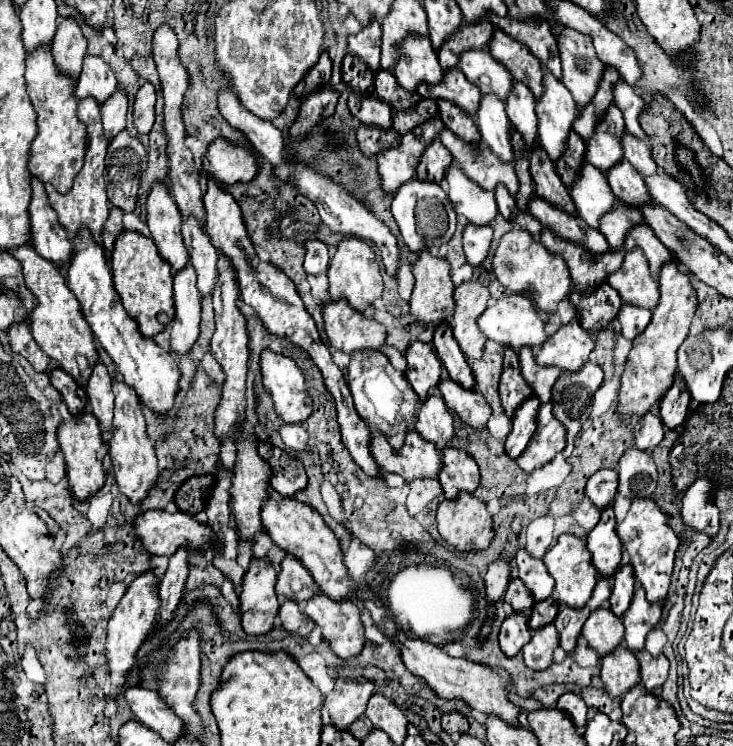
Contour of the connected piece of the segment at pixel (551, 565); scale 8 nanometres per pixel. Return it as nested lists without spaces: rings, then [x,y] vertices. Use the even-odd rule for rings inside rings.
[[[563,534],[563,536],[559,536],[557,544],[551,550],[547,550],[547,554],[543,556],[543,562],[547,566],[549,576],[555,580],[553,598],[559,604],[565,604],[565,606],[569,604],[571,608],[583,608],[591,598],[593,586],[597,584],[597,570],[591,564],[589,550],[587,550],[585,542],[573,534]]]

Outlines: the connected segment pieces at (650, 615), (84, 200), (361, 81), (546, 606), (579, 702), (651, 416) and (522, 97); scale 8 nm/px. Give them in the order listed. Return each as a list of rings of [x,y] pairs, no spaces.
[[[637,588],[629,610],[623,614],[625,624],[625,642],[627,648],[637,652],[645,648],[645,636],[651,628],[655,628],[661,620],[661,604],[649,604],[645,598],[645,590]]]
[[[83,98],[79,100],[79,110],[77,116],[81,116],[81,122],[87,124],[87,152],[85,152],[85,164],[81,168],[81,172],[75,176],[73,186],[69,188],[69,192],[61,194],[61,198],[57,198],[55,202],[51,202],[53,210],[59,216],[59,222],[65,226],[65,230],[69,234],[75,234],[79,228],[89,228],[95,236],[95,242],[101,244],[101,230],[105,224],[105,218],[109,216],[109,202],[107,202],[107,194],[105,194],[105,152],[107,152],[107,138],[103,134],[103,126],[101,126],[101,112],[99,112],[99,104],[95,98]]]
[[[345,56],[345,60],[343,60],[343,82],[355,94],[371,94],[373,92],[373,74],[355,56]]]
[[[547,598],[545,602],[535,602],[531,608],[531,618],[529,618],[529,628],[531,630],[539,630],[547,624],[553,622],[555,614],[557,614],[557,602],[553,598]]]
[[[571,692],[563,694],[557,700],[557,708],[561,712],[565,712],[573,720],[573,724],[577,728],[583,728],[587,724],[587,706],[585,706],[585,702],[583,702],[583,698],[579,694],[571,694]]]
[[[651,410],[649,414],[645,414],[641,418],[641,422],[637,424],[635,430],[635,442],[639,450],[653,450],[661,440],[665,438],[665,426],[657,414],[657,410]]]
[[[521,82],[513,84],[513,90],[507,98],[507,116],[515,126],[515,130],[523,136],[525,144],[537,146],[539,134],[537,134],[537,116],[535,116],[535,96]]]

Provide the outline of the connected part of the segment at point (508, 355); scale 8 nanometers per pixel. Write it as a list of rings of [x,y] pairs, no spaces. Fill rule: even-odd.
[[[505,348],[503,374],[501,374],[501,382],[499,382],[499,398],[501,398],[501,406],[503,406],[505,414],[509,418],[513,418],[515,410],[531,396],[533,396],[533,392],[529,390],[527,382],[521,376],[521,370],[519,370],[519,356],[511,348]]]

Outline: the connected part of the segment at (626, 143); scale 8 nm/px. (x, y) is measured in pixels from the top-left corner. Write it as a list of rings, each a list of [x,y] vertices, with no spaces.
[[[625,134],[623,138],[623,150],[625,150],[625,160],[631,162],[631,166],[641,174],[641,176],[653,176],[657,172],[655,160],[651,156],[651,148],[647,142],[641,142],[633,138],[631,134]]]

